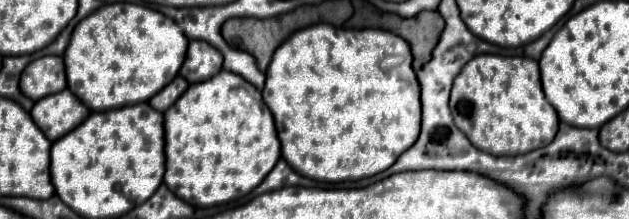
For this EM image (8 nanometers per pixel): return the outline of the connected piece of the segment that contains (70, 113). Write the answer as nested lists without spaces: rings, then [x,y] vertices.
[[[69,89],[47,95],[35,103],[31,117],[49,141],[57,141],[75,129],[91,111]]]

